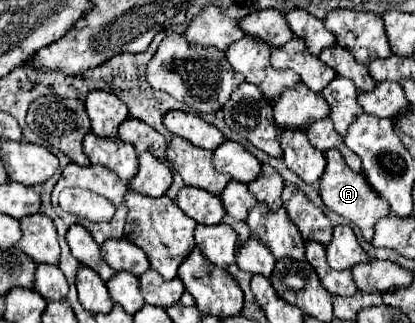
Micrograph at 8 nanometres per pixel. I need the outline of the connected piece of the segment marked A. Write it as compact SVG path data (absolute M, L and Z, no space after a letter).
M335 149L327 151L325 159L327 159L327 167L325 167L323 177L319 179L319 195L325 203L325 207L329 211L349 219L351 223L355 223L361 229L361 235L365 237L365 241L371 241L373 233L375 233L375 223L391 213L387 203L383 203L383 199L379 199L375 195L375 191L371 189L371 185L367 183L367 179L361 173L355 173L347 167L347 163L345 163L343 155L339 155L339 151L335 151Z

